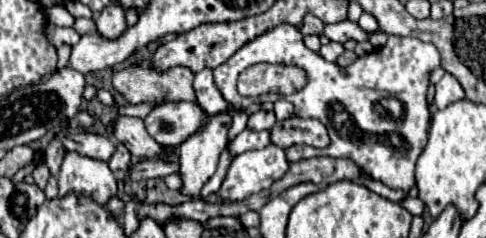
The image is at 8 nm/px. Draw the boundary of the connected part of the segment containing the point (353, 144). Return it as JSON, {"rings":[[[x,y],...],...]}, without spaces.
{"rings":[[[276,26],[268,30],[268,34],[260,34],[260,38],[244,44],[228,62],[214,68],[214,82],[234,110],[244,110],[256,102],[256,98],[238,94],[236,80],[244,68],[258,62],[296,64],[308,72],[308,84],[300,92],[286,96],[286,100],[294,104],[296,116],[320,120],[328,128],[332,140],[328,148],[288,148],[286,156],[290,162],[314,156],[350,158],[366,174],[392,190],[408,192],[416,184],[414,168],[428,142],[430,126],[426,90],[432,70],[440,66],[440,54],[434,44],[424,44],[418,38],[388,36],[388,42],[382,48],[364,54],[350,66],[342,68],[336,62],[326,62],[318,52],[306,48],[296,26]]]}

